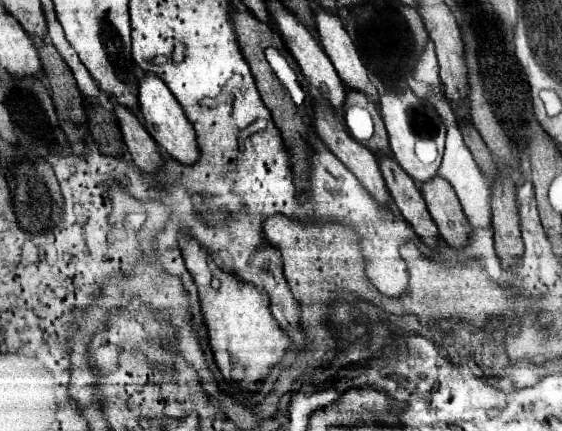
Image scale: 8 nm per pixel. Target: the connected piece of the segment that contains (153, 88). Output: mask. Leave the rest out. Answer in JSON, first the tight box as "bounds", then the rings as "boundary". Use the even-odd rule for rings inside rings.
{"bounds":[138,73,200,165],"boundary":[[[144,73],[144,79],[140,79],[138,99],[140,99],[140,113],[142,113],[142,119],[144,119],[148,133],[172,159],[176,159],[182,165],[192,165],[196,159],[200,159],[200,149],[196,143],[194,127],[162,79],[158,79],[152,73]]]}

